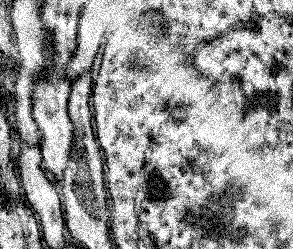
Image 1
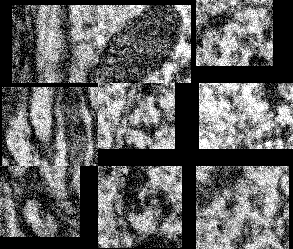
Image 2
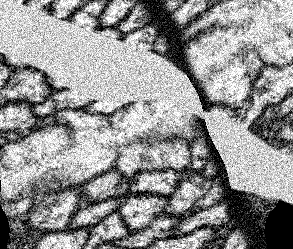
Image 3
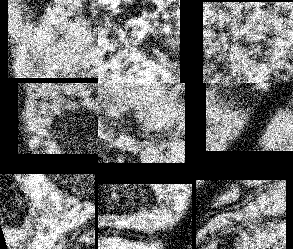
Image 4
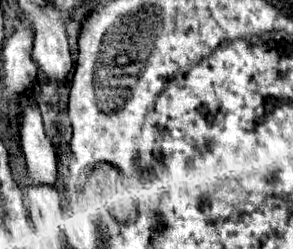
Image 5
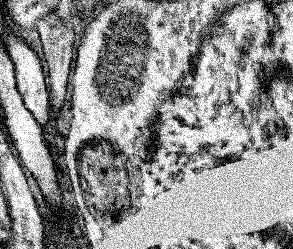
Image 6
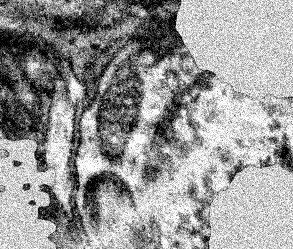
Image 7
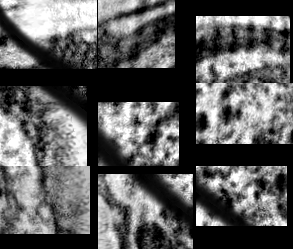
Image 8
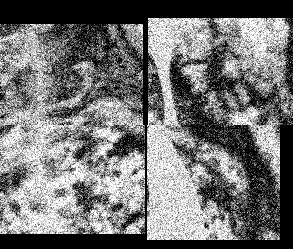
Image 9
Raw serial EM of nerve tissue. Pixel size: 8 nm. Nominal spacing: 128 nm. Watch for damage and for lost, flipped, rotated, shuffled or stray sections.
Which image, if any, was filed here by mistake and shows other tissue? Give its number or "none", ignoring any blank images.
3

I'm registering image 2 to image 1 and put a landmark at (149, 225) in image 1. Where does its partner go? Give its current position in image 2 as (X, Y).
(127, 216)

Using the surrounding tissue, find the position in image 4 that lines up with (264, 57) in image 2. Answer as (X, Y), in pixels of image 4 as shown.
(76, 1)

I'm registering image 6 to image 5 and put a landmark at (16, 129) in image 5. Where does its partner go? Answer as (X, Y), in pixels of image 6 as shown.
(17, 104)

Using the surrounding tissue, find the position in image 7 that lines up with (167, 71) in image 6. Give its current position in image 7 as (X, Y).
(163, 86)

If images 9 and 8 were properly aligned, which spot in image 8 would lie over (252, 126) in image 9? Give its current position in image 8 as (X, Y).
(159, 20)

